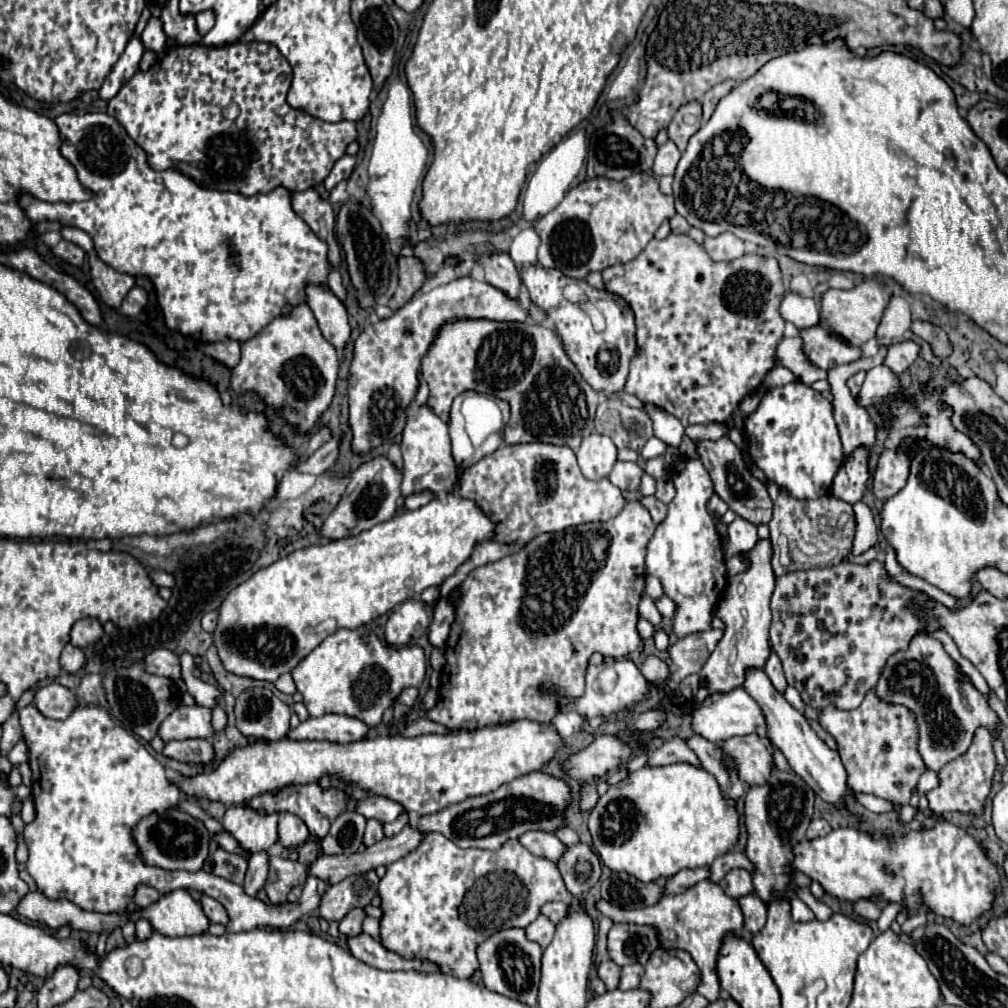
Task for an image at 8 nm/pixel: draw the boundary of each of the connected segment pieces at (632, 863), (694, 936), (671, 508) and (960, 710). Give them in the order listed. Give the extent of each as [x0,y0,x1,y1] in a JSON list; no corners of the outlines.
[[588,762,738,882],[598,880,744,1002],[646,458,726,638],[876,636,998,770]]

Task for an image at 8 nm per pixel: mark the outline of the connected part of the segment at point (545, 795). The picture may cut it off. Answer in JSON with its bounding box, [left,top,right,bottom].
[412,772,570,850]

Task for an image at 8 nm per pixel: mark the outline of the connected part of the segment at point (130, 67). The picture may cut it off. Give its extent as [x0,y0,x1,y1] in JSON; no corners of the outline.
[98,38,144,100]

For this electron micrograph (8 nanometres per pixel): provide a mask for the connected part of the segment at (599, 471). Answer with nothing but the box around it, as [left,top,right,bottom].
[576,432,618,480]

